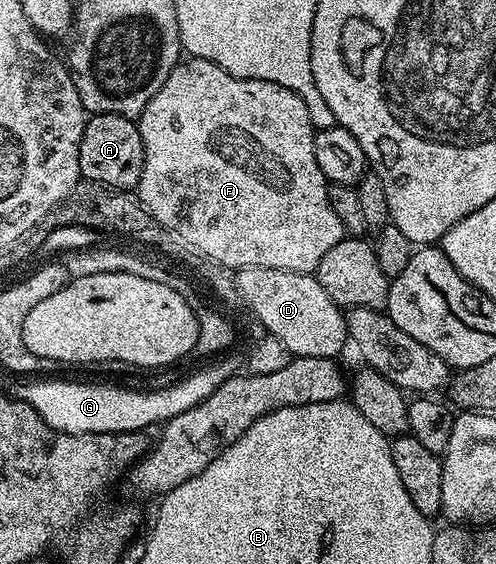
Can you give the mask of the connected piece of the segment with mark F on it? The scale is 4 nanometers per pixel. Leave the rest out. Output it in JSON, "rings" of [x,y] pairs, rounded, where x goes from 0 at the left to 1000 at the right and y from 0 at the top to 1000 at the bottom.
{"rings":[[[375,103],[359,112],[355,122],[337,137],[329,158],[296,179],[280,206],[284,248],[292,266],[292,298],[284,319],[276,323],[272,348],[306,385],[319,404],[363,426],[373,438],[399,452],[411,454],[433,466],[472,477],[488,473],[536,473],[538,477],[571,477],[601,480],[607,488],[637,482],[643,463],[651,463],[651,449],[667,441],[685,424],[698,422],[696,402],[675,385],[675,374],[663,362],[663,332],[659,319],[635,287],[635,227],[619,200],[619,186],[587,158],[571,158],[571,151],[554,151],[546,144],[520,140],[484,140],[458,129],[442,115],[415,105]]]}

